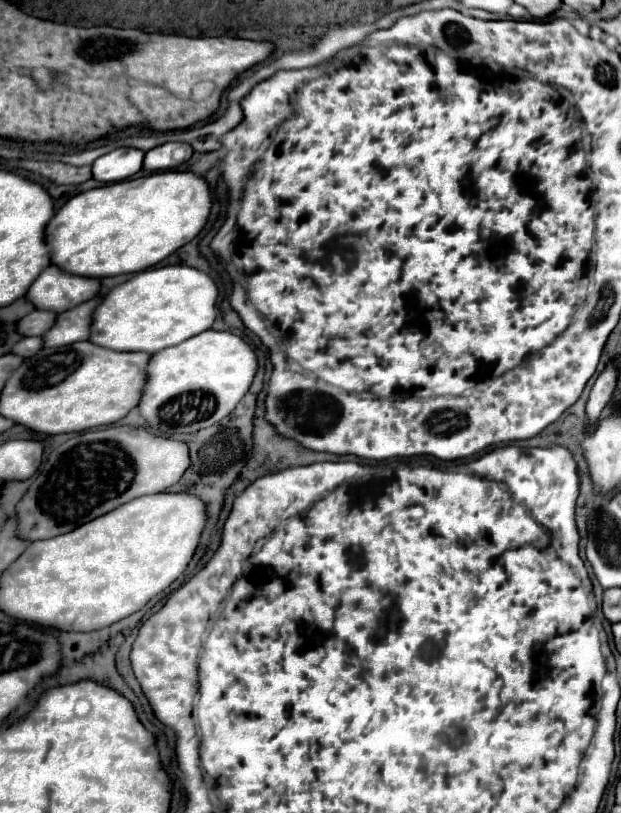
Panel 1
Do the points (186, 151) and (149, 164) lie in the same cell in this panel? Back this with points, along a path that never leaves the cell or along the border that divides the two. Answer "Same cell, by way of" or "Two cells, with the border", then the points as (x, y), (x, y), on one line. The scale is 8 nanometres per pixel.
Same cell, by way of (170, 146)

